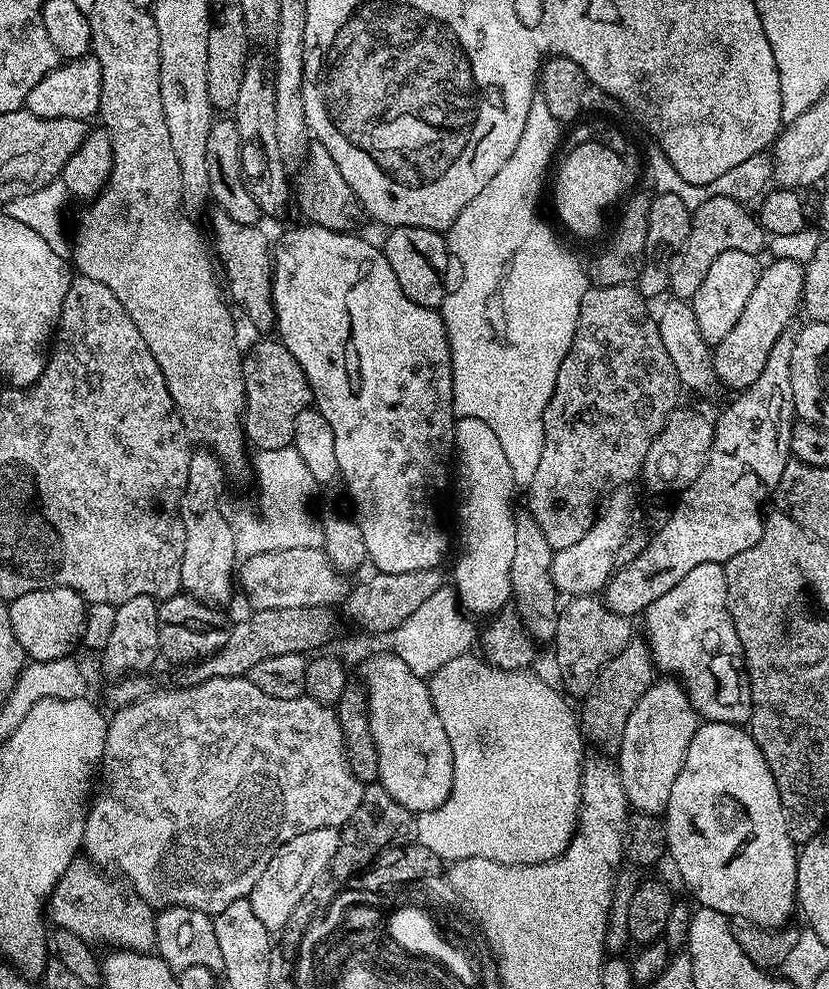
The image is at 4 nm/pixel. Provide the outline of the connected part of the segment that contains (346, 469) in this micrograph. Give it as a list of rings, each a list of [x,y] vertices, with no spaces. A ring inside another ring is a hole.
[[[311,222],[301,223],[301,228],[292,228],[280,241],[277,242],[276,248],[274,244],[274,255],[272,258],[272,301],[276,306],[276,322],[274,325],[275,335],[280,343],[286,346],[286,350],[290,354],[294,354],[294,360],[298,362],[298,366],[302,366],[302,370],[308,379],[308,385],[312,391],[312,404],[316,411],[322,414],[322,418],[326,418],[326,422],[330,422],[330,430],[334,430],[334,455],[338,458],[338,466],[340,467],[339,478],[346,489],[347,495],[352,495],[352,504],[356,507],[354,519],[357,526],[361,528],[362,539],[365,542],[365,550],[367,559],[371,567],[378,572],[386,574],[406,574],[410,570],[426,570],[427,568],[440,568],[443,565],[444,555],[448,552],[448,536],[444,533],[444,524],[440,521],[440,512],[436,509],[436,492],[435,488],[440,488],[444,483],[450,480],[450,457],[454,452],[454,441],[456,438],[456,420],[452,410],[452,355],[450,354],[450,342],[446,334],[446,326],[444,325],[444,317],[440,315],[435,308],[427,308],[426,306],[418,306],[418,302],[410,302],[410,298],[406,298],[406,294],[402,294],[402,286],[398,286],[398,278],[394,278],[394,270],[390,270],[390,262],[386,262],[383,251],[379,247],[376,248],[368,240],[356,236],[360,234],[349,234],[347,232],[335,232],[334,230],[326,230],[322,226]]]

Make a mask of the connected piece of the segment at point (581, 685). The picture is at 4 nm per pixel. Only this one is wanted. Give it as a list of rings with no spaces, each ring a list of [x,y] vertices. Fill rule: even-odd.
[[[599,595],[574,596],[568,605],[559,609],[556,618],[556,668],[560,671],[559,683],[569,697],[583,698],[596,686],[600,671],[610,658],[625,648],[634,639],[633,621],[626,616],[614,614]]]

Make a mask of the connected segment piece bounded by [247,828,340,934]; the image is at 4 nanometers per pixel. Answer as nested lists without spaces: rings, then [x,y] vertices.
[[[319,828],[306,830],[306,834],[298,834],[276,849],[274,858],[270,858],[266,870],[262,870],[262,878],[254,882],[254,890],[247,896],[254,906],[254,915],[269,932],[279,933],[286,926],[286,918],[294,914],[294,906],[302,902],[306,890],[310,890],[310,886],[314,886],[314,882],[318,882],[318,878],[327,873],[339,841],[340,828]]]

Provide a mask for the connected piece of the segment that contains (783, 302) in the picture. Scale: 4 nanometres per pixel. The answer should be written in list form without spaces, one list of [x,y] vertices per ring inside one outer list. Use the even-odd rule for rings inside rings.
[[[776,260],[773,264],[765,263],[760,269],[758,282],[754,286],[754,291],[751,292],[737,324],[730,329],[730,334],[726,334],[726,338],[719,340],[711,349],[713,372],[717,381],[728,388],[736,388],[735,390],[743,390],[751,386],[758,379],[758,374],[762,374],[763,368],[766,367],[766,358],[770,358],[770,350],[774,346],[774,342],[778,342],[778,338],[783,332],[789,331],[788,323],[795,318],[796,311],[798,313],[801,311],[803,299],[804,264],[801,261]]]

